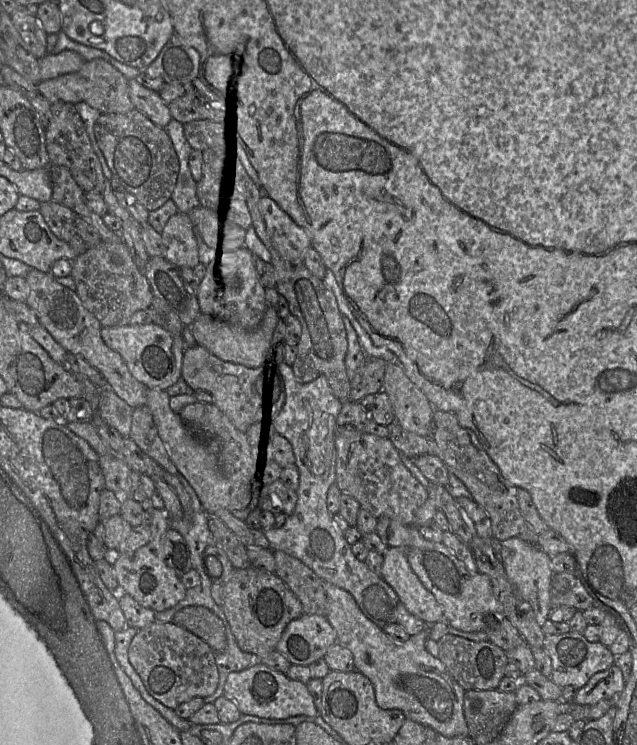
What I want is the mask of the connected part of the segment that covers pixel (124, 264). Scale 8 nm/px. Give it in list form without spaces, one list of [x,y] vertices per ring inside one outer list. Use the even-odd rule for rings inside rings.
[[[101,242],[97,246],[88,247],[84,253],[77,255],[72,260],[70,277],[75,282],[74,291],[82,304],[97,318],[101,326],[127,325],[129,324],[129,318],[134,312],[139,309],[149,308],[153,300],[147,278],[142,270],[137,267],[123,242]]]

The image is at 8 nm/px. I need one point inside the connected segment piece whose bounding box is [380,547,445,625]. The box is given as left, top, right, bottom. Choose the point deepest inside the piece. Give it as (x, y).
(396, 571)

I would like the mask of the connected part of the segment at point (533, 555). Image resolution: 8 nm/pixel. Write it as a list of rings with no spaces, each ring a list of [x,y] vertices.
[[[515,537],[497,542],[496,552],[504,565],[509,580],[516,586],[523,599],[530,603],[537,622],[542,626],[549,619],[553,607],[550,597],[551,579],[554,574],[551,568],[551,556],[539,546]]]

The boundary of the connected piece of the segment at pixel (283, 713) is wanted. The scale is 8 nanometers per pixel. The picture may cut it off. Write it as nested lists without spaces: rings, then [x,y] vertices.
[[[257,663],[239,672],[228,674],[224,684],[223,696],[233,701],[242,714],[255,715],[260,718],[284,719],[304,715],[319,715],[314,699],[306,684],[292,680],[265,664]]]

